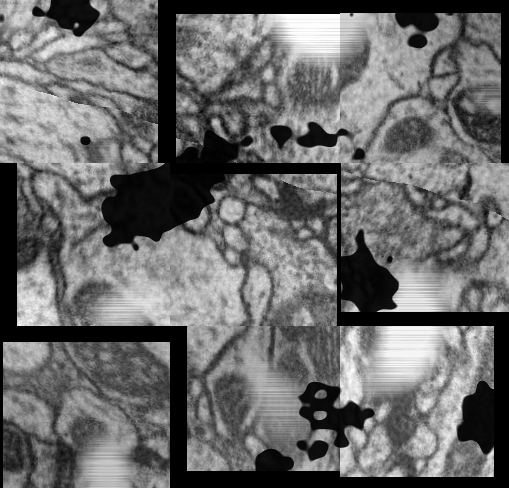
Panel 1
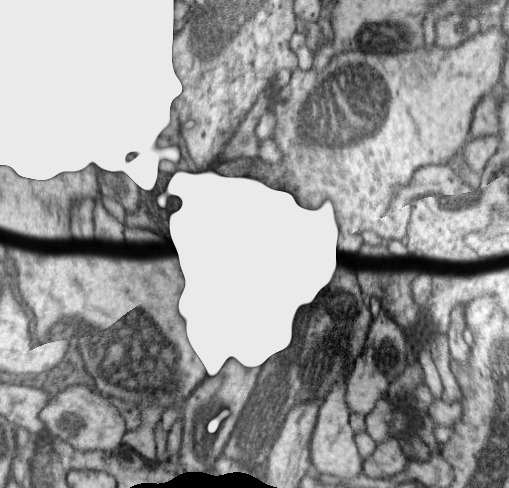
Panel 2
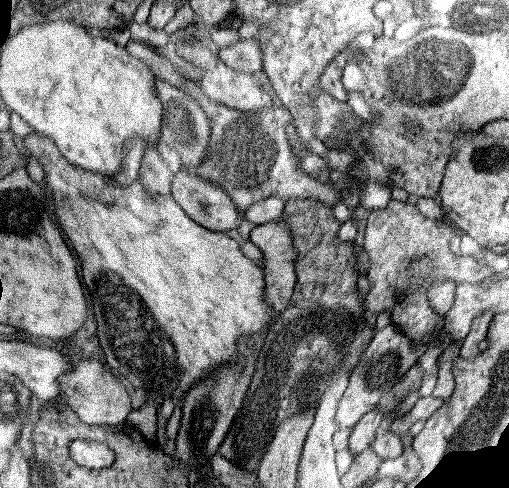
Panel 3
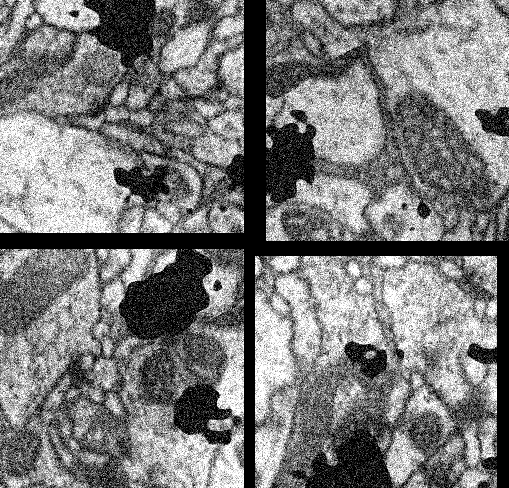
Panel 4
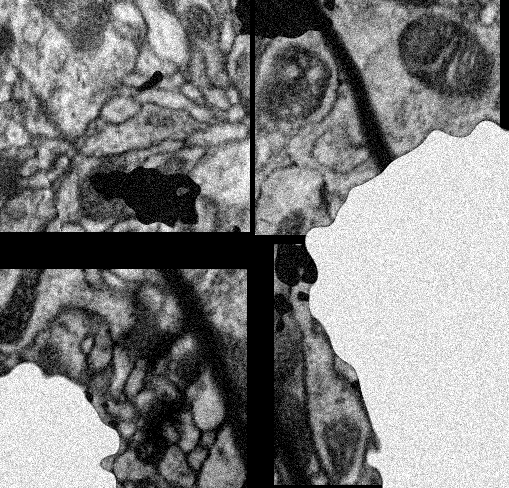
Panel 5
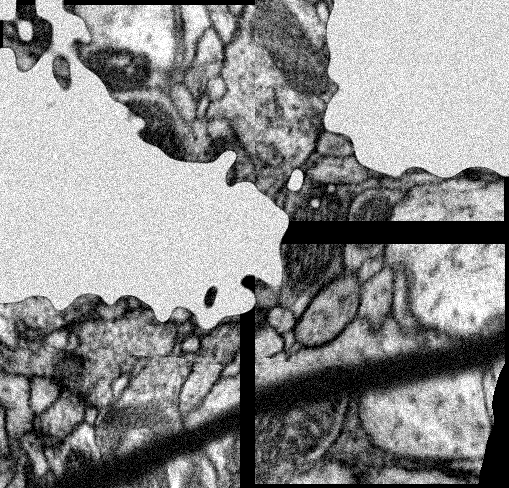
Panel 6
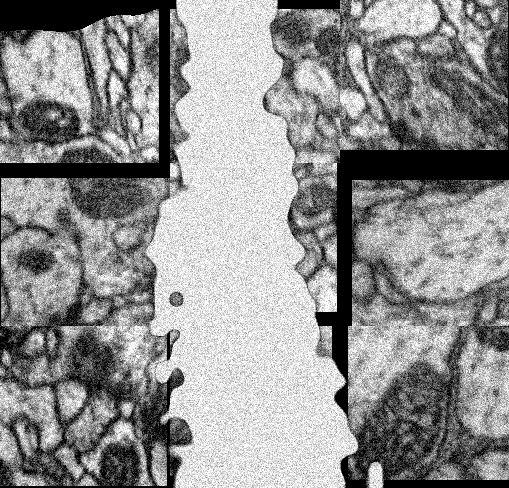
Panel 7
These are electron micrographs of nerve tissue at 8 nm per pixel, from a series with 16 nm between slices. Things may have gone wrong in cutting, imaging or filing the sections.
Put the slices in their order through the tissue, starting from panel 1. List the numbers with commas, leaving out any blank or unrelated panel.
1, 5, 2, 4, 3, 6, 7

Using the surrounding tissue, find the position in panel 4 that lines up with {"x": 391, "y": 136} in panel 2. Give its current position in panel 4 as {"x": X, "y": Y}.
{"x": 224, "y": 392}

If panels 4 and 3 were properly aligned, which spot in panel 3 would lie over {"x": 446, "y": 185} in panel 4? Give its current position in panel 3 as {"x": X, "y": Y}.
{"x": 137, "y": 364}

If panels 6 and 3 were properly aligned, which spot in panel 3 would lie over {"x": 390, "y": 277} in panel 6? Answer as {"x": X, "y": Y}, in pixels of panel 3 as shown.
{"x": 146, "y": 155}

